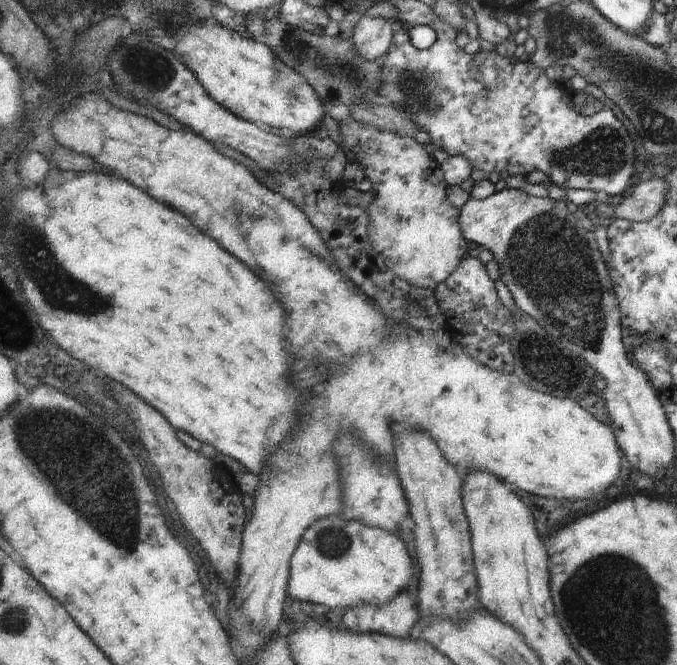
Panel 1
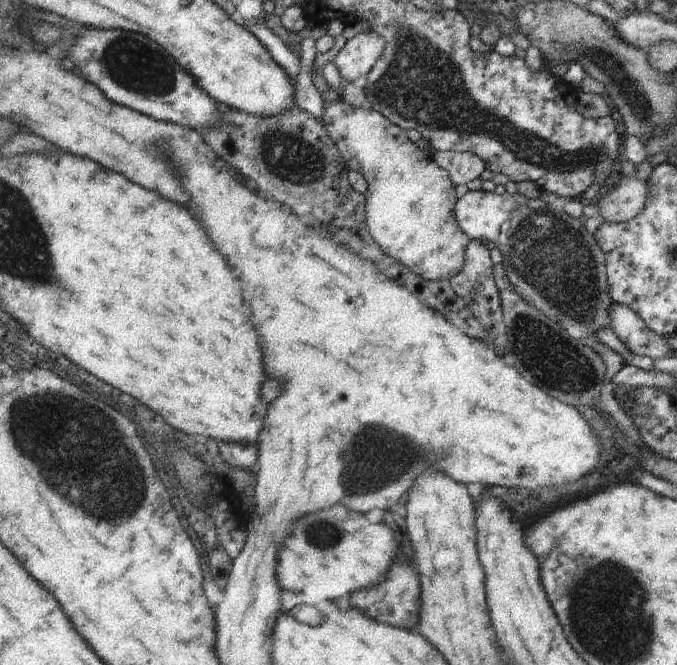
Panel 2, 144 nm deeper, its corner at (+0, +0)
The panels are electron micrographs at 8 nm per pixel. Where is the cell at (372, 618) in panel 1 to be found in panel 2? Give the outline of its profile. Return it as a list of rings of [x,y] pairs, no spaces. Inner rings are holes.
[[[395,564],[383,584],[373,586],[369,590],[359,590],[357,594],[353,594],[349,598],[349,604],[357,606],[359,610],[363,610],[373,620],[379,620],[379,622],[395,626],[395,628],[411,630],[419,622],[419,610],[421,610],[421,576],[417,576],[411,566]]]

